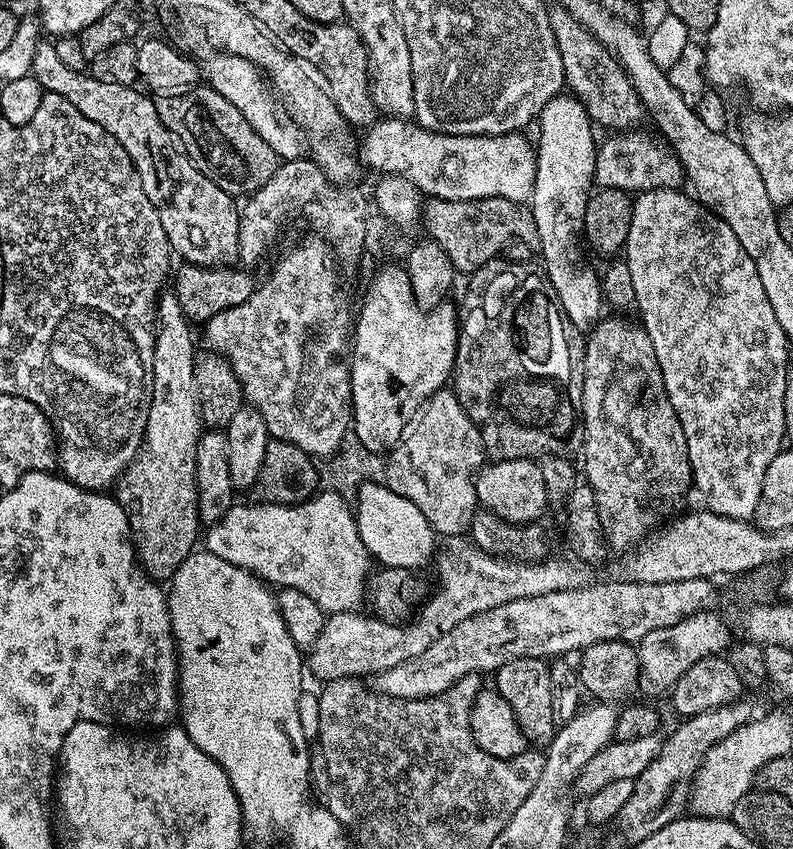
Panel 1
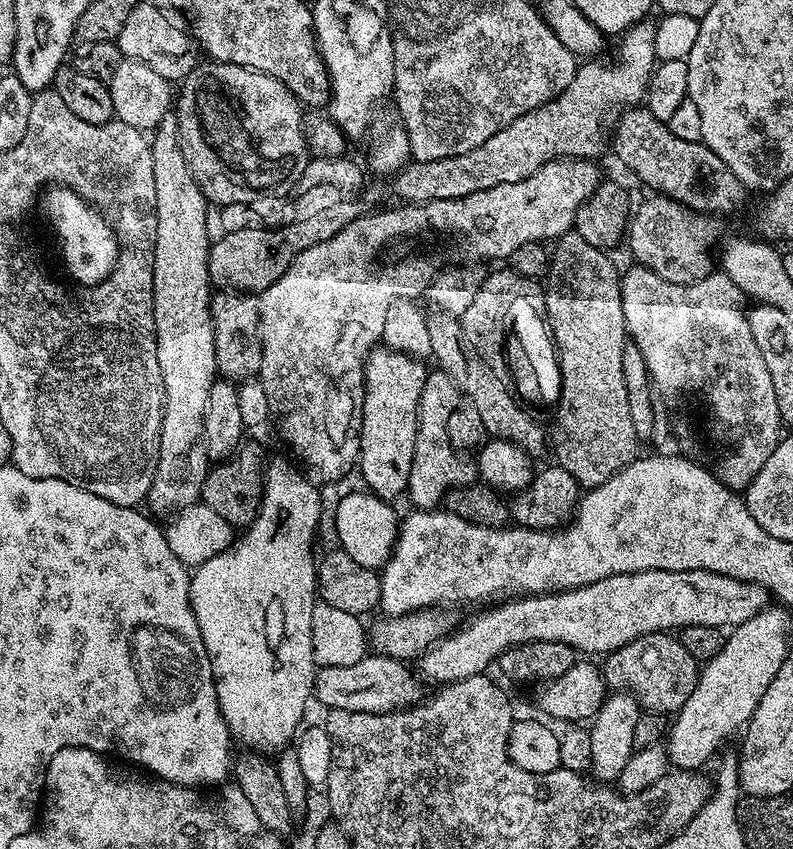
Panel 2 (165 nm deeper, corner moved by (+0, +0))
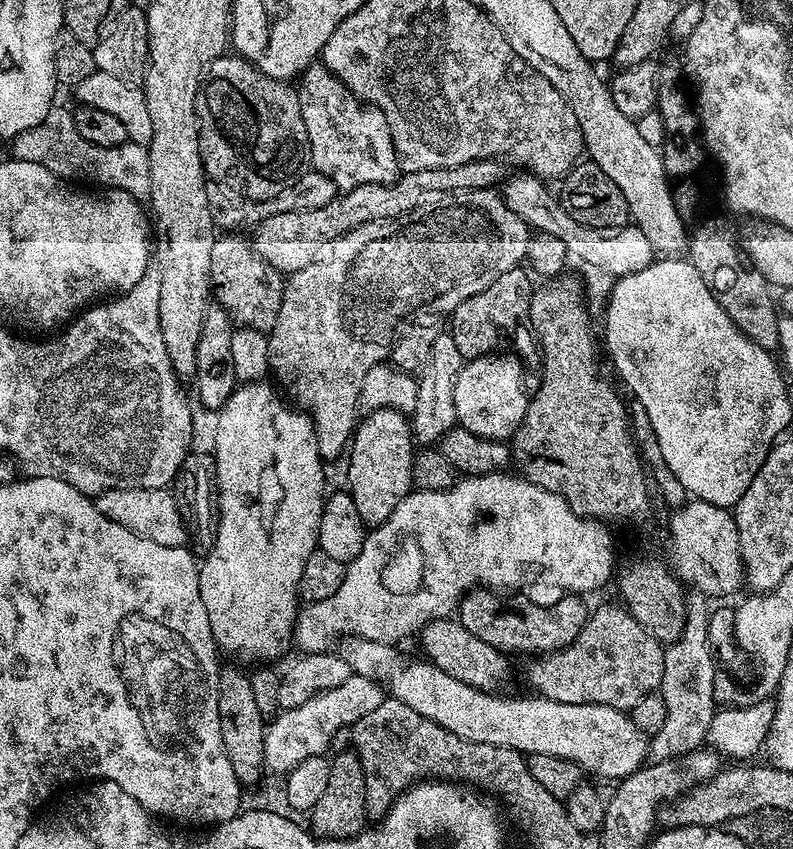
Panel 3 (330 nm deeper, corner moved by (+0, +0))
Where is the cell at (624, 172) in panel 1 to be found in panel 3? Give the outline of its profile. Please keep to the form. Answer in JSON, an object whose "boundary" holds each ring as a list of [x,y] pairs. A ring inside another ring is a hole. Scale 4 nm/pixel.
{"boundary":[[[470,188],[458,192],[437,192],[435,196],[425,198],[421,204],[414,206],[414,210],[405,212],[403,216],[395,221],[389,232],[376,236],[372,240],[373,225],[363,224],[347,232],[345,236],[339,236],[337,240],[331,240],[328,247],[316,257],[310,266],[291,273],[287,277],[284,286],[284,297],[282,298],[282,310],[278,310],[278,318],[270,326],[268,336],[268,366],[271,375],[276,375],[275,383],[286,393],[287,399],[293,405],[299,406],[312,417],[312,425],[316,427],[318,438],[318,450],[325,461],[331,462],[345,455],[349,447],[352,433],[356,431],[358,423],[358,409],[360,407],[359,396],[362,394],[362,384],[365,381],[366,372],[376,364],[385,363],[389,359],[393,344],[396,343],[399,333],[407,330],[409,324],[417,319],[420,311],[444,312],[451,314],[466,298],[470,298],[486,290],[490,282],[502,278],[506,270],[514,270],[521,267],[522,261],[528,254],[528,238],[530,229],[528,224],[510,206],[506,206],[503,195],[492,188]]]}

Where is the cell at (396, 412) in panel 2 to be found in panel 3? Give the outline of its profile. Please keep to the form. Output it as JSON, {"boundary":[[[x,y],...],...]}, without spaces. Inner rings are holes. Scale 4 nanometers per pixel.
{"boundary":[[[380,408],[365,415],[357,423],[356,431],[352,433],[350,451],[346,456],[346,461],[348,460],[348,485],[346,485],[346,488],[354,498],[354,506],[358,509],[358,514],[365,526],[375,526],[386,522],[386,518],[390,518],[390,514],[394,514],[394,506],[398,506],[398,502],[402,502],[402,498],[406,498],[409,492],[413,491],[413,455],[414,437],[412,425],[409,417],[397,409]]]}

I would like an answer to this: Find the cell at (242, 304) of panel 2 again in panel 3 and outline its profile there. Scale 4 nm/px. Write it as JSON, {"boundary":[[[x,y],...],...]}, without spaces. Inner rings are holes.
{"boundary":[[[220,234],[210,250],[211,295],[240,326],[271,326],[282,310],[285,273],[270,266],[252,249],[251,239],[240,234]]]}

